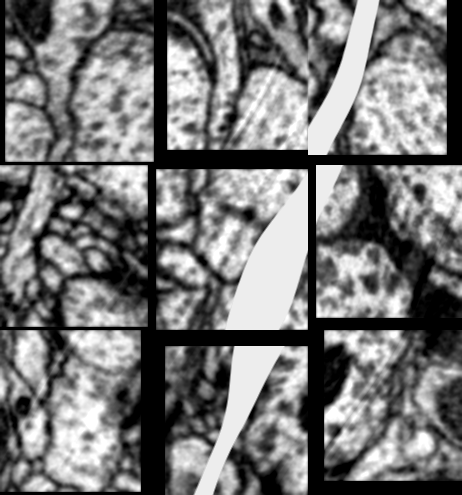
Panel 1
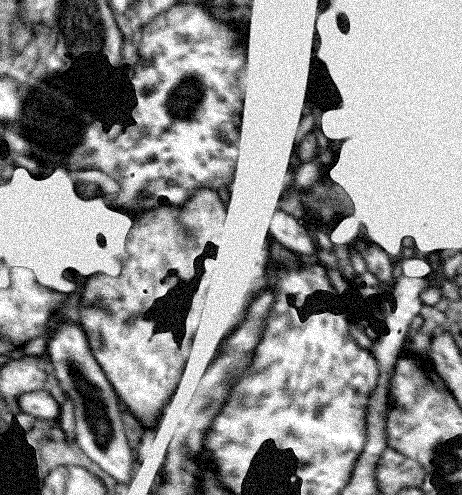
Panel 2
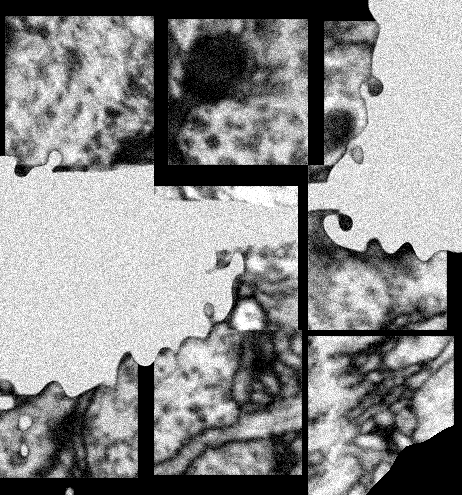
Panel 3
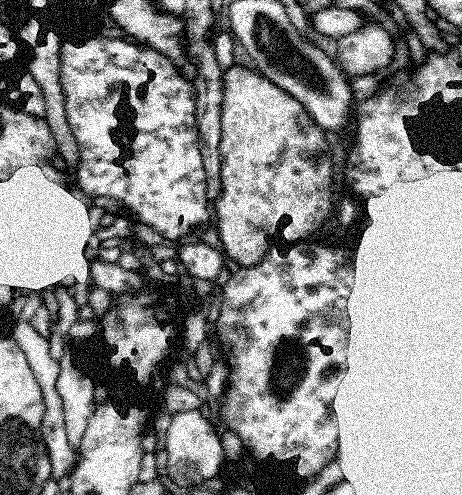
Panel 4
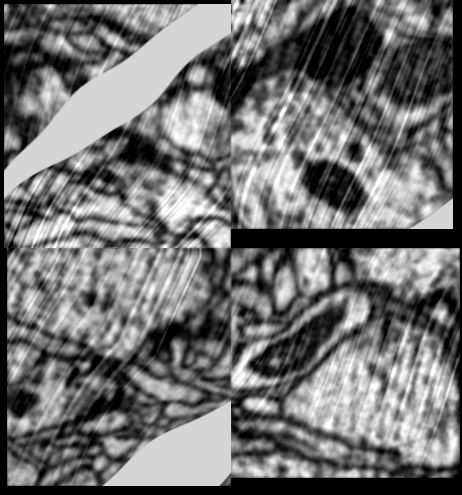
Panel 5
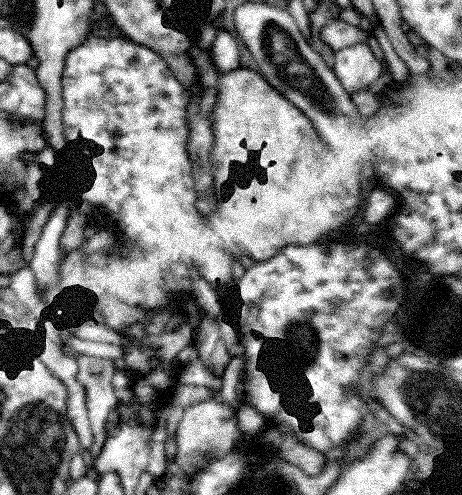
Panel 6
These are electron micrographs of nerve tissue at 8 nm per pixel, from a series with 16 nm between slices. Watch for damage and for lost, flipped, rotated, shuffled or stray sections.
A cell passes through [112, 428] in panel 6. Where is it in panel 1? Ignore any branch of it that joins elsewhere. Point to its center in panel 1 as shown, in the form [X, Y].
[32, 352]

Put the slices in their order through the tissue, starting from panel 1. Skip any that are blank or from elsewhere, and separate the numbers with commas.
1, 3, 2, 4, 5, 6

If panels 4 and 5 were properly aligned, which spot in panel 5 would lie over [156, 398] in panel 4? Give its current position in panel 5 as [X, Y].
[138, 144]

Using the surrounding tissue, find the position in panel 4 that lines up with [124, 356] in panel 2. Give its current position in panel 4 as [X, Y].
[273, 119]

